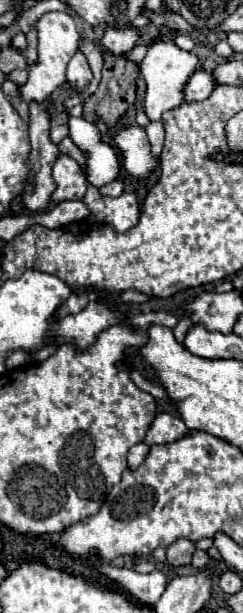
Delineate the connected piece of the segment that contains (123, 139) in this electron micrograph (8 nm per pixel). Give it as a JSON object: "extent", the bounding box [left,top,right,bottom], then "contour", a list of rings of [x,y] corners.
{"extent":[114,126,160,180],"contour":[[[140,126],[122,128],[114,136],[114,146],[120,150],[124,168],[136,180],[150,178],[156,172],[156,168],[160,166],[160,160],[150,152],[150,142],[148,142],[146,130]]]}

